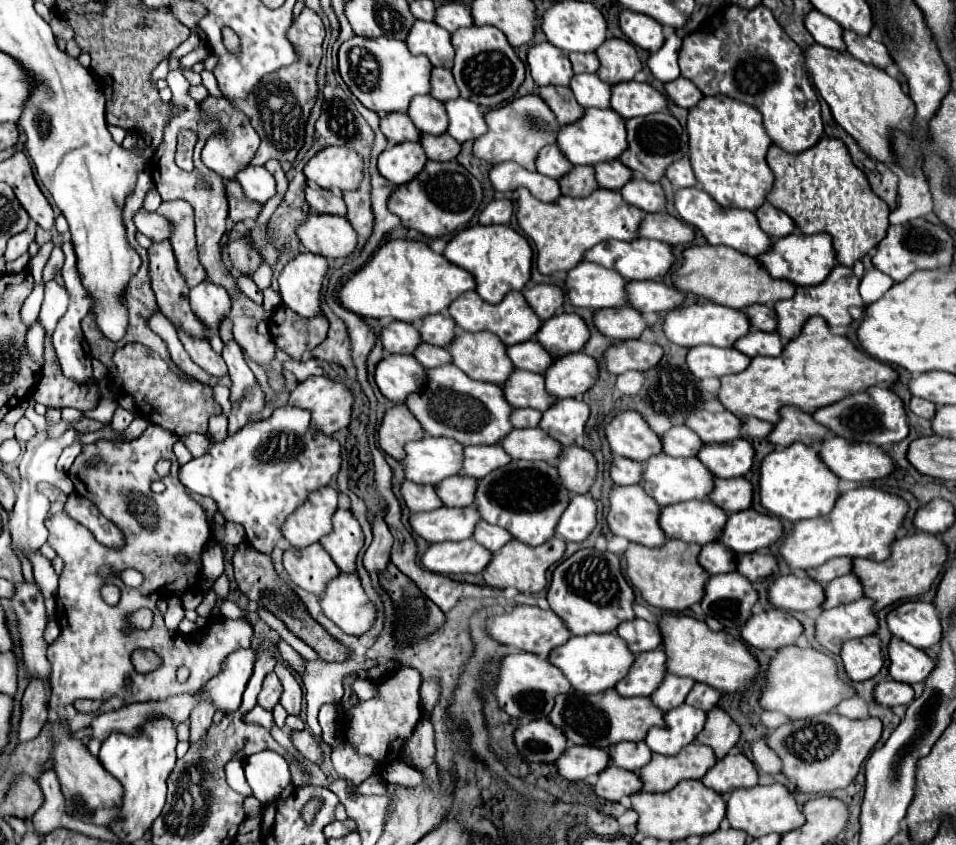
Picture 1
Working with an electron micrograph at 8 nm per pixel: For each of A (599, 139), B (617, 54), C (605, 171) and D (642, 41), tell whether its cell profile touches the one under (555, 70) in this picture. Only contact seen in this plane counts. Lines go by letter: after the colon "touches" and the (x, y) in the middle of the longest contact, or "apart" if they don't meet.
A: apart
B: apart
C: apart
D: apart

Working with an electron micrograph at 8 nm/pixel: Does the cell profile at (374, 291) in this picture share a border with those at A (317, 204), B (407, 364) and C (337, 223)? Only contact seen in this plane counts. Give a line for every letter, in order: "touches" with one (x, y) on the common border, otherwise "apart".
A: apart
B: apart
C: apart

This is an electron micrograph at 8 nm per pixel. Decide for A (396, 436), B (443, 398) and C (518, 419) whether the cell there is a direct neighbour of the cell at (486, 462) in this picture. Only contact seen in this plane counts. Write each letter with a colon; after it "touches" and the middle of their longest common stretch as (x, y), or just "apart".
A: apart
B: touches (482, 445)
C: apart

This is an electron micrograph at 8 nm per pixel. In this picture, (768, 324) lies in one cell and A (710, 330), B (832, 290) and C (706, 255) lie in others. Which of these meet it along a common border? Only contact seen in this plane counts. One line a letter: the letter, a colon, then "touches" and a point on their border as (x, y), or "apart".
A: touches (748, 317)
B: touches (777, 318)
C: touches (758, 303)

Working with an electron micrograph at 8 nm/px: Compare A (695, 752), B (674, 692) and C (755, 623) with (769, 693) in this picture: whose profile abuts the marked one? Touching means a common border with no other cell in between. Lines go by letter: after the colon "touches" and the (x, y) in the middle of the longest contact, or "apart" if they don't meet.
A: apart
B: apart
C: touches (783, 647)

